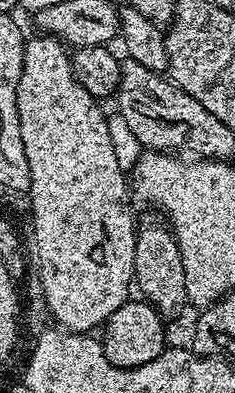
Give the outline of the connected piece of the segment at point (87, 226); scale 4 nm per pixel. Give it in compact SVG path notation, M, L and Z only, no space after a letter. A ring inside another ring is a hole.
M44 34L36 35L37 36L33 37L30 35L28 39L26 39L25 49L23 50L23 70L19 74L19 86L17 87L17 113L19 114L19 134L23 134L23 150L27 154L27 166L29 167L29 190L27 193L27 199L29 199L29 208L33 211L33 240L37 243L37 264L41 267L39 281L42 284L43 294L46 298L46 305L49 307L50 317L52 317L60 327L64 328L66 332L83 332L89 334L94 330L100 329L105 321L111 318L111 314L115 314L115 310L119 310L119 306L123 306L126 300L130 299L131 289L135 284L133 279L133 267L135 266L135 242L137 241L138 221L136 219L133 220L133 208L129 205L129 200L131 201L131 188L127 183L127 172L126 169L125 172L121 169L121 160L117 157L117 148L113 145L112 134L109 133L110 121L103 115L103 113L101 113L101 105L98 97L92 96L92 94L77 81L77 76L73 73L73 62L70 49L54 36L47 36Z

